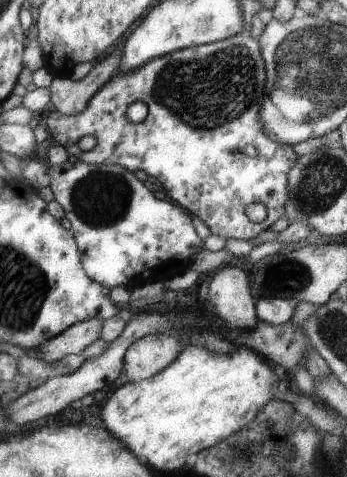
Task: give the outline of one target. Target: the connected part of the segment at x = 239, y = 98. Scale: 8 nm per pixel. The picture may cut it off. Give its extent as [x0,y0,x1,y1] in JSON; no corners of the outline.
[44,33,298,240]

